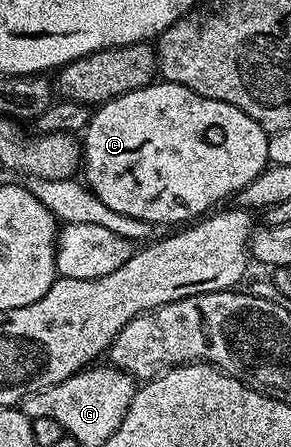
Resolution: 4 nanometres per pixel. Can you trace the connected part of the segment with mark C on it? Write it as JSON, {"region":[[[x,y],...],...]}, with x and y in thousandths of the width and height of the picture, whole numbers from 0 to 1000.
{"region":[[[533,179],[515,190],[471,197],[464,204],[430,206],[426,213],[409,213],[395,221],[375,221],[316,253],[313,275],[299,280],[299,289],[278,309],[285,338],[278,389],[316,432],[347,447],[347,456],[388,465],[388,474],[416,474],[416,483],[457,483],[471,492],[498,492],[536,508],[588,506],[574,510],[601,510],[619,501],[667,499],[687,483],[708,481],[729,465],[749,463],[739,459],[763,443],[780,443],[790,434],[794,441],[818,436],[821,425],[842,421],[842,412],[866,407],[897,383],[918,378],[924,369],[918,360],[921,306],[921,293],[900,291],[883,277],[883,268],[869,268],[856,260],[842,260],[842,251],[801,242],[801,233],[708,219],[622,188]]]}

